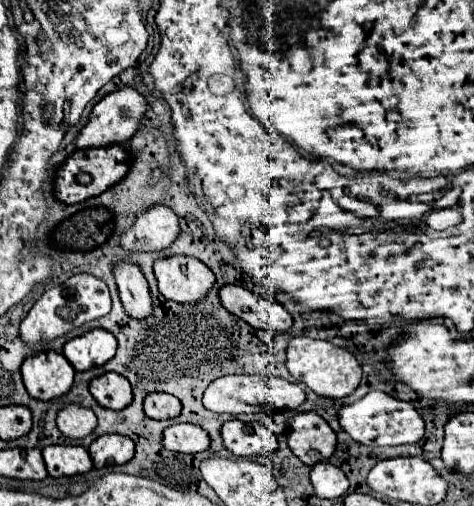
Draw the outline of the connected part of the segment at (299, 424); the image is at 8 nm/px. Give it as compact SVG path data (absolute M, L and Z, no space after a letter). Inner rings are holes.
M315 412L295 414L287 420L287 442L289 448L307 466L327 460L335 452L335 432L331 426ZM309 452L317 452L309 456Z

